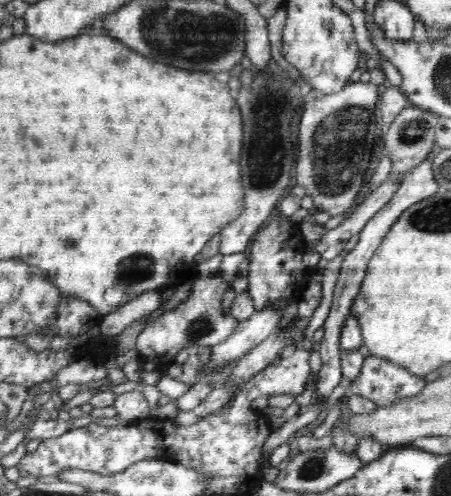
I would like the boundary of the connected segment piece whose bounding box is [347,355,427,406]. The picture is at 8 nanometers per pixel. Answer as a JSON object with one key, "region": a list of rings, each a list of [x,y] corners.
{"region":[[[369,355],[364,359],[358,380],[352,381],[347,392],[369,398],[378,406],[390,406],[420,394],[426,386],[424,378],[411,374],[402,366]]]}

